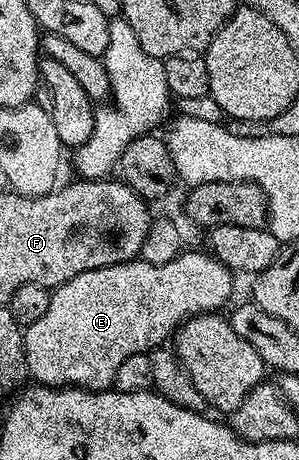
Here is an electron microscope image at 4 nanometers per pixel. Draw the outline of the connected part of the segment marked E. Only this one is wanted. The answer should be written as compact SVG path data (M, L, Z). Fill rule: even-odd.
M184 250L180 252L176 260L165 262L164 264L150 264L142 260L142 258L136 258L134 260L128 260L125 264L114 264L113 266L105 266L97 270L89 270L85 274L77 274L77 278L69 278L69 282L60 284L51 293L49 310L45 310L45 314L42 318L37 318L37 322L26 325L23 333L28 377L36 385L45 388L85 388L88 392L102 392L110 389L114 385L115 379L117 378L117 370L121 366L121 362L125 362L125 358L129 358L138 352L147 352L150 349L166 345L174 337L176 330L189 318L218 313L222 309L219 307L231 296L231 279L233 279L233 273L226 264L222 264L206 251L203 252Z

